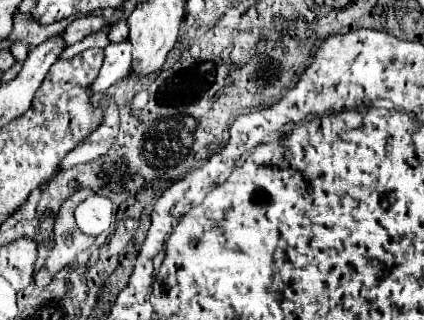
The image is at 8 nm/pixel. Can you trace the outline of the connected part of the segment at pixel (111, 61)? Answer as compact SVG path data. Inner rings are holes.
M130 40L108 44L104 64L100 68L100 74L98 74L96 82L92 84L92 90L94 92L108 90L114 82L118 82L118 80L122 80L124 76L130 74L130 64L132 64Z

